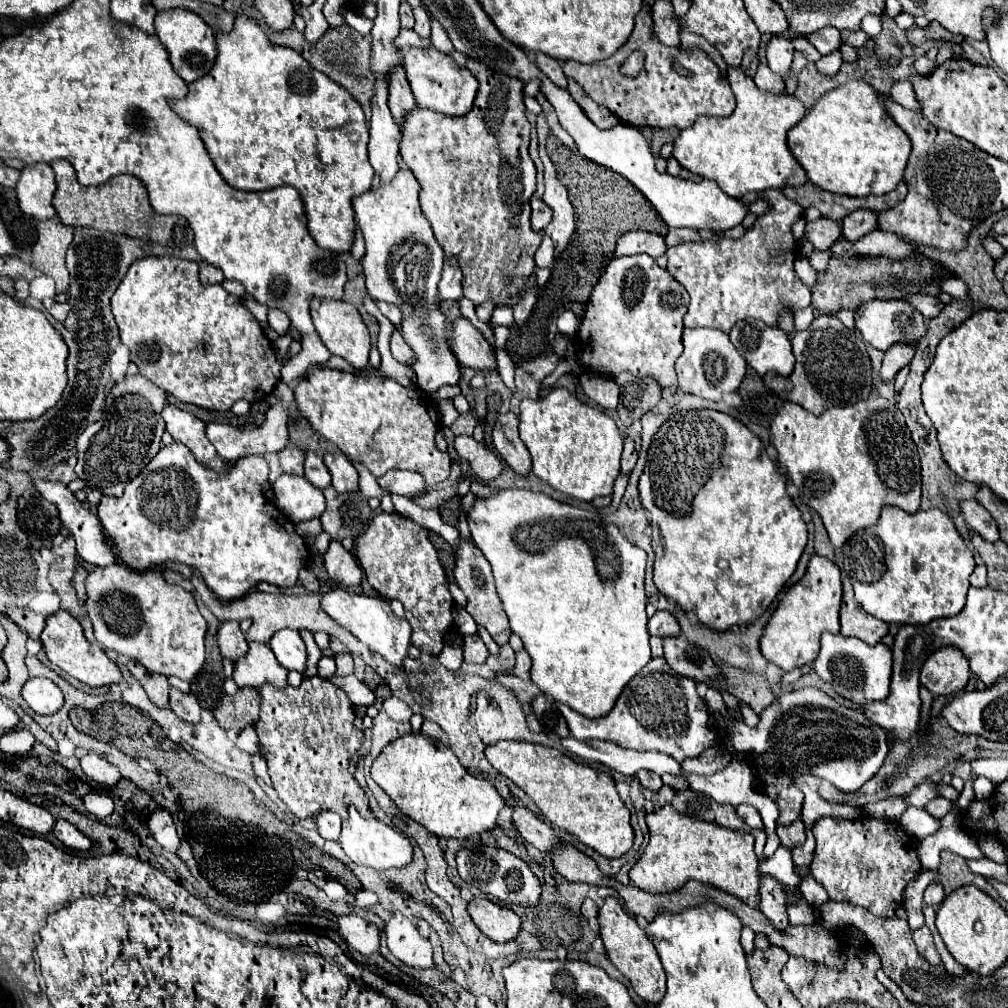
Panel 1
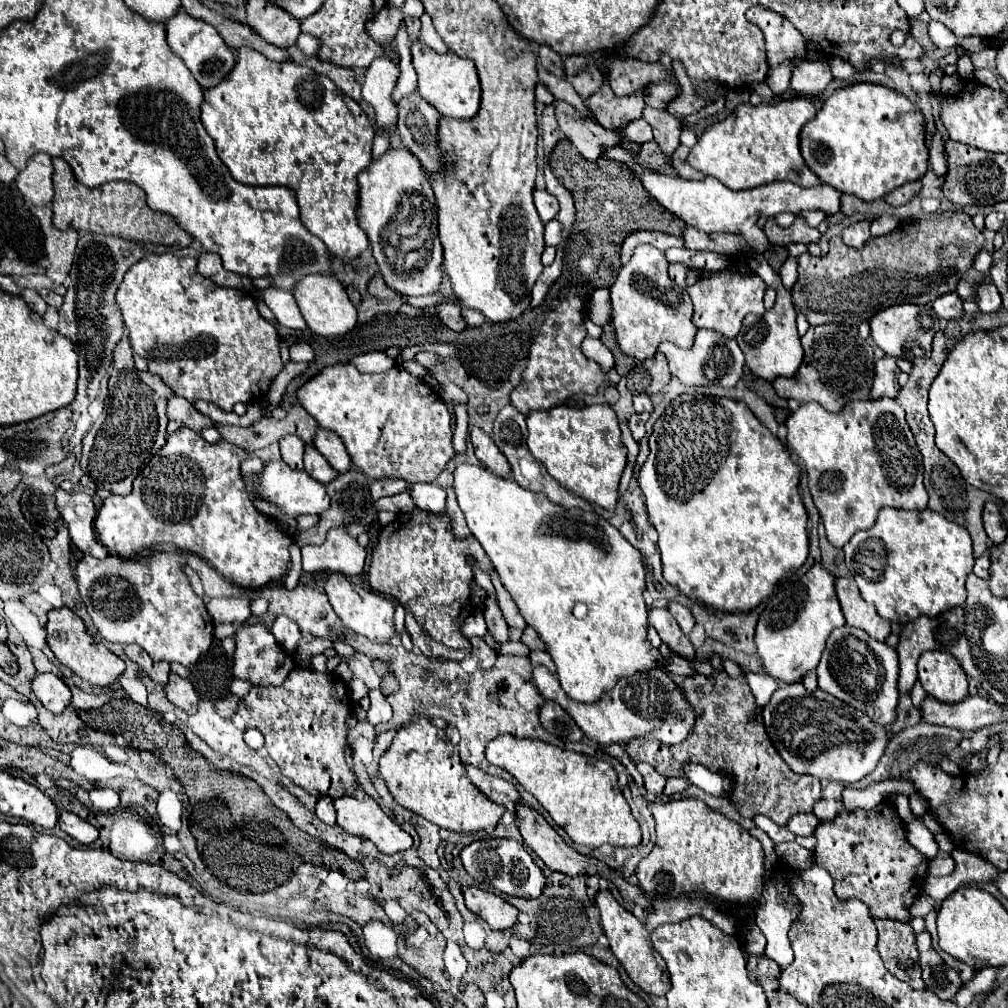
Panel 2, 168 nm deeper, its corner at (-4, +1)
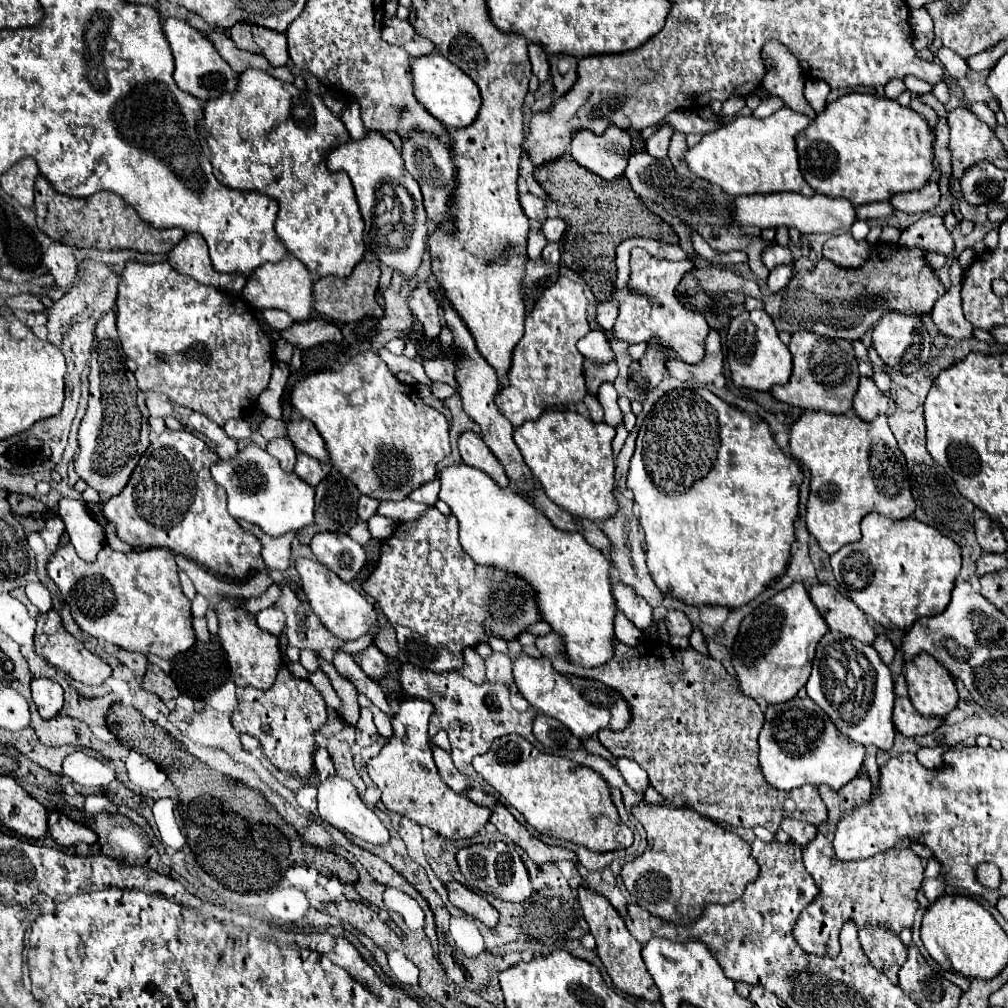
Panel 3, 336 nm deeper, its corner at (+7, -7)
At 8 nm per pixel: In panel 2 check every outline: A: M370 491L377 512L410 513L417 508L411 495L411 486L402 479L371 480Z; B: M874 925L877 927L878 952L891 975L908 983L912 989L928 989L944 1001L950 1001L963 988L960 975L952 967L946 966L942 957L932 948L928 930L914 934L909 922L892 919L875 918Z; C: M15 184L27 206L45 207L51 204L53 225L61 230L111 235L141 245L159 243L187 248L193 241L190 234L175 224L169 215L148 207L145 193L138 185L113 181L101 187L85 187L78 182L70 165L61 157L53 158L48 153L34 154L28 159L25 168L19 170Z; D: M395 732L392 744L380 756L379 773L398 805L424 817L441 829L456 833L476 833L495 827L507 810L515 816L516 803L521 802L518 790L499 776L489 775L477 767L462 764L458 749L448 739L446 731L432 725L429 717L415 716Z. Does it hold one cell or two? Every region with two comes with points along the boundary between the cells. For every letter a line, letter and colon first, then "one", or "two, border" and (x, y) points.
A: two, border (409, 485), (396, 494), (383, 496), (374, 501)
B: two, border (917, 934), (915, 943), (918, 951), (920, 976), (926, 988)
C: two, border (53, 158), (53, 172), (51, 174), (53, 193), (51, 203)
D: two, border (465, 765), (467, 777), (471, 782), (489, 799), (501, 804), (506, 810)

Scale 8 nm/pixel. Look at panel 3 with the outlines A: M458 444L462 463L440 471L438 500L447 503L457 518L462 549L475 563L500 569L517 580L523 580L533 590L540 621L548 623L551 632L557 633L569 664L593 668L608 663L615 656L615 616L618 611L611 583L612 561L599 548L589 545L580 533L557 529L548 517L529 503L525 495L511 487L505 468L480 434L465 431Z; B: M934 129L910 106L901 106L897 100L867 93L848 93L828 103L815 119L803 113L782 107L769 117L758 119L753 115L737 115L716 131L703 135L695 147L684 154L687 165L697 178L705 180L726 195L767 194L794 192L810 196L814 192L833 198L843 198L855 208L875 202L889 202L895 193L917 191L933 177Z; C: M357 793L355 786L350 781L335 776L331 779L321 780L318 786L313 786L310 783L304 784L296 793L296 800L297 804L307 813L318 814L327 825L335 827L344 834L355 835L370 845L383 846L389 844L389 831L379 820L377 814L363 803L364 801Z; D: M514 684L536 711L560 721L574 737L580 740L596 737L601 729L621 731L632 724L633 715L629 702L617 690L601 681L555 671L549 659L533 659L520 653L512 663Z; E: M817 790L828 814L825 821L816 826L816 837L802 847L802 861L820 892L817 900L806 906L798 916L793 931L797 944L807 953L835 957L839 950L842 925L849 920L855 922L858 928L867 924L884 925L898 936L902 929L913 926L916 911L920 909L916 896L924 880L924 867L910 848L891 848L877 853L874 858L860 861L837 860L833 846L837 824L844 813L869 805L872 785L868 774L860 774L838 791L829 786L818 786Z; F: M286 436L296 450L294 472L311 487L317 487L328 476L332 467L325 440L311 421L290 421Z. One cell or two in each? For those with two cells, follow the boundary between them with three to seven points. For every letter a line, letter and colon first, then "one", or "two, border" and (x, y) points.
A: two, border (462, 463), (482, 470), (502, 487), (510, 486)
B: two, border (811, 119), (794, 137), (794, 141), (798, 156), (798, 167), (802, 177), (814, 191)
C: two, border (318, 786), (316, 795), (318, 813)
D: one
E: one
F: two, border (296, 452), (303, 452), (316, 458), (321, 463), (330, 464)

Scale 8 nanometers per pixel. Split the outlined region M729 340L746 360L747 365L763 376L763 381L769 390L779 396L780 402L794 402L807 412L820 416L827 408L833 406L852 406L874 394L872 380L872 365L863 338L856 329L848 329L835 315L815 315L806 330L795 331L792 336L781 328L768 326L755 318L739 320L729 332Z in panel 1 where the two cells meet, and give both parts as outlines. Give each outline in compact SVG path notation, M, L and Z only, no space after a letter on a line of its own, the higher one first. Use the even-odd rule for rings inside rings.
M815 315L806 330L790 336L795 366L792 374L784 377L767 372L763 381L779 396L780 402L794 402L807 412L820 416L833 406L852 406L874 394L872 365L863 338L856 329L848 329L835 315Z
M747 318L734 324L729 332L729 340L736 351L740 353L740 356L746 360L747 365L756 370L760 376L765 376L767 372L773 371L773 373L788 377L794 371L795 357L790 335L781 328L768 326L768 324L755 318Z

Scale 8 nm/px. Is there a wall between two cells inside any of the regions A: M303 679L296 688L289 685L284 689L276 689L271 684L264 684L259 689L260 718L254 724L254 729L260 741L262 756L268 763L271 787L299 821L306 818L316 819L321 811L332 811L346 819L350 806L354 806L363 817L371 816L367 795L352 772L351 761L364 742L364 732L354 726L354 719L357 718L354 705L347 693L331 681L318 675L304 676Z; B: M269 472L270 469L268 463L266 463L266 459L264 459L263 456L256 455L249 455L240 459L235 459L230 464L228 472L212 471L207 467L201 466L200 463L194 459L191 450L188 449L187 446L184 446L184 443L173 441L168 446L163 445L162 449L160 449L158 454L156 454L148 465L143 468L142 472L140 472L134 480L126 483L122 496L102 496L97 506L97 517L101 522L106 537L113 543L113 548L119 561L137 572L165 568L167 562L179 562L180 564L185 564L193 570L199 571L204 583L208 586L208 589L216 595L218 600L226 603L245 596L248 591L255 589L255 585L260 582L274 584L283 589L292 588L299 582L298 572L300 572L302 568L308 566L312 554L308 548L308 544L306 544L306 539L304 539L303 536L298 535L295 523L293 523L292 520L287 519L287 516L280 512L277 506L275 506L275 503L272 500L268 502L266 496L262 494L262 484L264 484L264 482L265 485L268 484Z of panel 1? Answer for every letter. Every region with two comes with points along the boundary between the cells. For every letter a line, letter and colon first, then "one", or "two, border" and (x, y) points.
A: one
B: one

